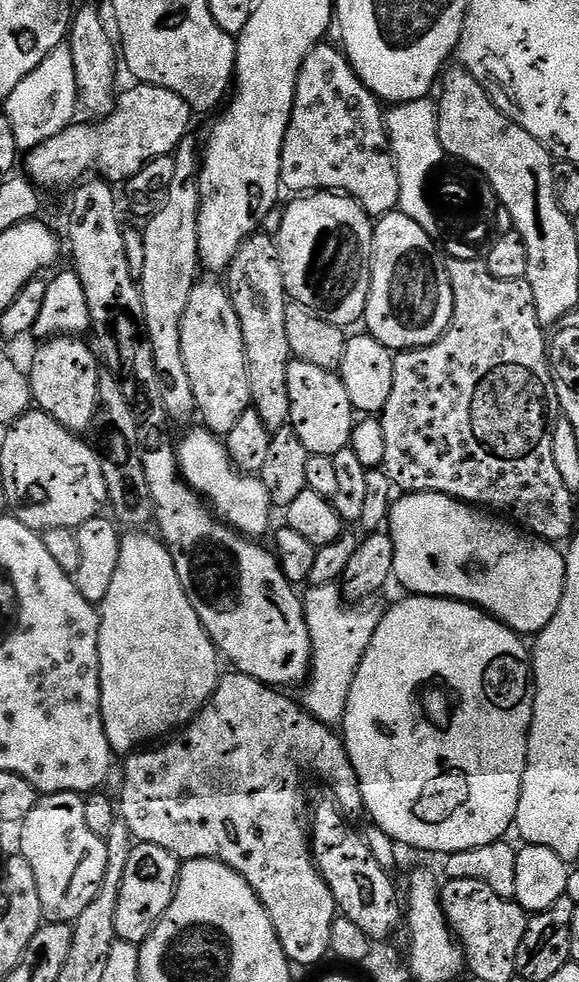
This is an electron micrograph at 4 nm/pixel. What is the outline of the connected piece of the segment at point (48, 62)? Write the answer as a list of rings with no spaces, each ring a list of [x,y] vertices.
[[[68,43],[59,44],[46,58],[42,58],[42,66],[38,66],[18,86],[14,86],[14,94],[2,106],[2,114],[10,122],[14,130],[14,142],[17,149],[31,150],[52,138],[54,134],[62,134],[68,125],[77,119],[78,93],[76,91],[76,75],[74,74],[74,54],[70,54]]]

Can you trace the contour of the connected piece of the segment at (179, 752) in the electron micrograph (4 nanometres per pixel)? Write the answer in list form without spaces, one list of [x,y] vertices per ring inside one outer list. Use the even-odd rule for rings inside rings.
[[[233,671],[231,675],[221,675],[220,681],[216,683],[214,694],[204,703],[202,711],[183,730],[177,731],[175,735],[165,739],[159,746],[152,746],[147,750],[137,750],[125,759],[128,761],[124,764],[124,785],[120,788],[120,800],[118,798],[118,816],[139,843],[162,846],[162,850],[170,850],[170,854],[174,854],[181,862],[186,860],[217,860],[230,866],[238,874],[242,874],[242,878],[246,878],[246,882],[252,887],[254,894],[270,914],[270,922],[274,922],[278,942],[282,942],[282,950],[288,956],[289,961],[296,966],[299,964],[320,964],[324,959],[329,959],[332,951],[330,930],[336,921],[338,909],[334,894],[322,878],[316,860],[312,856],[310,804],[308,808],[308,796],[304,793],[304,772],[313,772],[318,779],[325,780],[332,787],[333,793],[331,792],[331,795],[339,804],[341,812],[345,814],[364,812],[364,799],[358,782],[358,774],[350,762],[350,754],[344,745],[343,735],[335,727],[324,724],[318,718],[311,716],[304,708],[303,703],[296,701],[295,704],[290,697],[280,693],[283,691],[258,682],[247,676],[245,672]]]

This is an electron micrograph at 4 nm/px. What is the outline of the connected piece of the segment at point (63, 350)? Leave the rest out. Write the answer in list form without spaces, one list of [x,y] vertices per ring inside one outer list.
[[[79,335],[54,336],[43,341],[44,344],[32,356],[32,368],[27,369],[28,381],[32,387],[32,403],[39,411],[53,416],[66,430],[77,434],[84,434],[91,429],[92,420],[96,416],[98,406],[98,378],[102,364],[94,351],[93,345],[88,344]]]

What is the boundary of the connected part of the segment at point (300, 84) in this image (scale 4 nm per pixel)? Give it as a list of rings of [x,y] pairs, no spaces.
[[[321,42],[313,48],[311,54],[304,59],[304,64],[300,68],[300,77],[296,79],[296,94],[292,97],[292,120],[288,123],[288,133],[282,146],[280,155],[280,182],[285,189],[288,188],[292,194],[311,194],[313,192],[341,192],[345,196],[350,196],[363,206],[364,211],[373,218],[379,218],[387,212],[397,211],[400,203],[398,194],[398,170],[392,157],[392,147],[388,145],[388,126],[386,123],[386,112],[381,101],[377,100],[375,94],[365,86],[358,78],[358,74],[352,69],[352,63],[344,55],[339,47],[331,48],[328,42]]]

